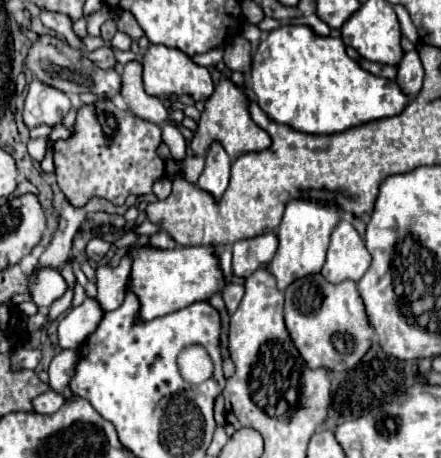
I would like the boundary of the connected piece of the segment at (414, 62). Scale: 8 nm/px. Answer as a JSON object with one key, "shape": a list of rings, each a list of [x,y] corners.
{"shape":[[[416,50],[406,52],[398,64],[396,84],[402,88],[406,96],[416,96],[422,88],[422,78],[424,78],[424,68],[420,64],[418,52]]]}

